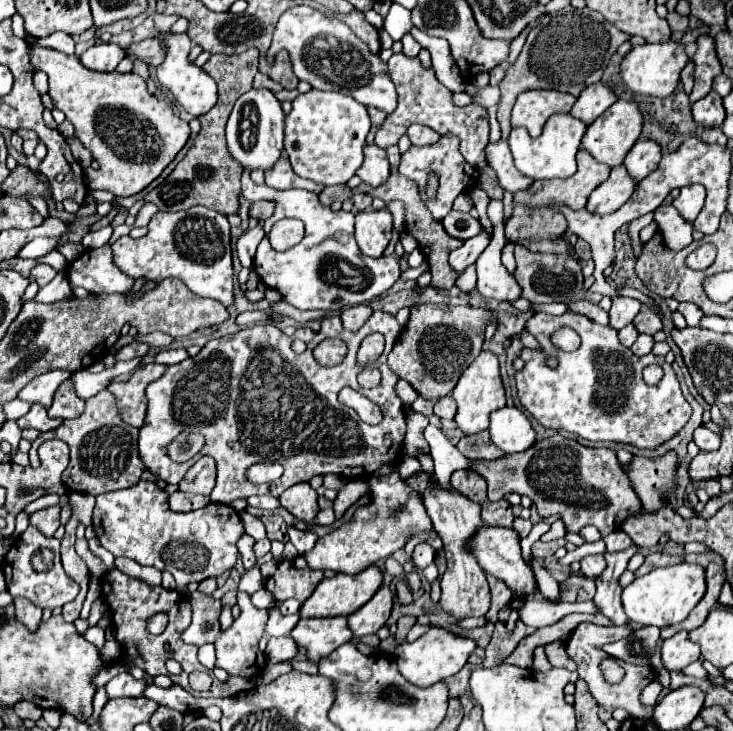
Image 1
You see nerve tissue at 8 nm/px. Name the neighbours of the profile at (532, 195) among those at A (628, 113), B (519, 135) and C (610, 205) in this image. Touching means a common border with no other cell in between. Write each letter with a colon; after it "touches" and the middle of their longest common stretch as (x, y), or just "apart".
A: touches (596, 159)
B: touches (563, 177)
C: touches (597, 187)

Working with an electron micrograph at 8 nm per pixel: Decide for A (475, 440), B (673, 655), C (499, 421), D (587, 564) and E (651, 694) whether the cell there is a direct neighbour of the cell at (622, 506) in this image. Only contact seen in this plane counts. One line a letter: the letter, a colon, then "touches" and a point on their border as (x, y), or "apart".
A: touches (489, 460)
B: apart
C: touches (521, 451)
D: apart
E: apart

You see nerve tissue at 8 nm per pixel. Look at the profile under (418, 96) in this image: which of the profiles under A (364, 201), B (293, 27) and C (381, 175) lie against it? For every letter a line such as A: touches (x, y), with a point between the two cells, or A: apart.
A: apart
B: touches (390, 76)
C: touches (379, 145)

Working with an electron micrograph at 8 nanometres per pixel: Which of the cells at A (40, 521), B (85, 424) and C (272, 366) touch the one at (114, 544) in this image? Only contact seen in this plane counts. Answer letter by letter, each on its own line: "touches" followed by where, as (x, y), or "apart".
A: apart
B: touches (119, 489)
C: touches (221, 503)

